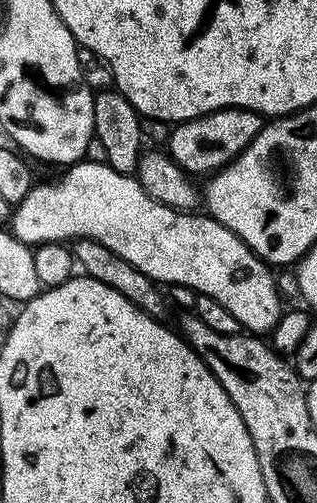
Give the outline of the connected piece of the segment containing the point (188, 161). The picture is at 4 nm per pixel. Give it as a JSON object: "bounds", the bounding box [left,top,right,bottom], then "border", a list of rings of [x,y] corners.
{"bounds":[167,108,266,176],"border":[[[223,108],[186,122],[176,123],[170,129],[173,131],[169,134],[167,153],[186,174],[208,176],[234,162],[266,125],[266,119],[262,115],[247,108]]]}

